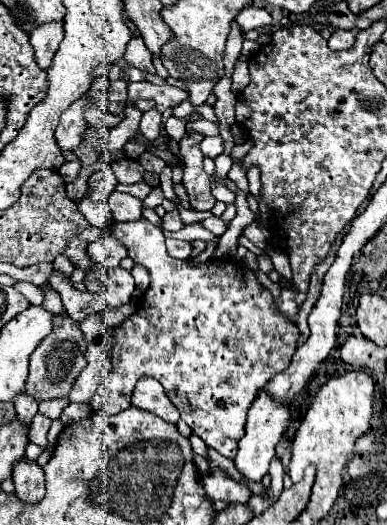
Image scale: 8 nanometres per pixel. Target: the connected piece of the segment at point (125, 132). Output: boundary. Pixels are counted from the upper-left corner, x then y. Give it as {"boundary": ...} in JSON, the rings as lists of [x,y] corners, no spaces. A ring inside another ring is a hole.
{"boundary":[[[127,105],[125,107],[125,121],[121,121],[109,135],[107,143],[105,143],[105,151],[115,155],[119,151],[123,151],[123,145],[133,137],[137,135],[139,131],[139,121],[141,121],[141,115],[143,111],[139,111],[135,105]]]}

